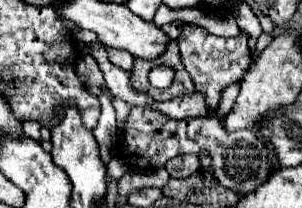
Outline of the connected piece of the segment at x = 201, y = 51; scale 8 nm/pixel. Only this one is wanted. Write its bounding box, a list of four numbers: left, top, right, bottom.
[178,23,250,117]

